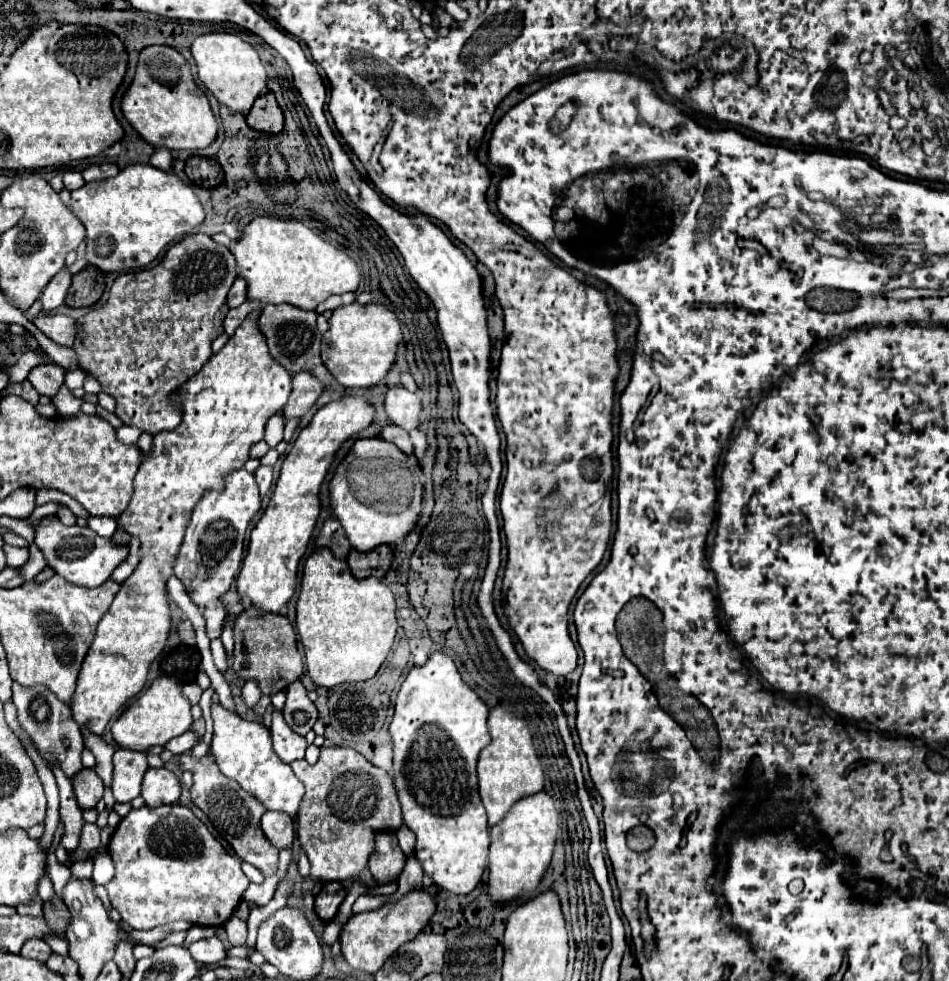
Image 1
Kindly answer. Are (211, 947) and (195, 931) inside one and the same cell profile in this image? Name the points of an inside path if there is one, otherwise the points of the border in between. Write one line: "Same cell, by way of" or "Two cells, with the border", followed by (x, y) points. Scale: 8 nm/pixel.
Two cells, with the border (188, 947), (190, 946), (190, 944), (193, 944), (198, 940), (206, 939), (209, 937), (213, 937), (213, 935), (217, 935)

